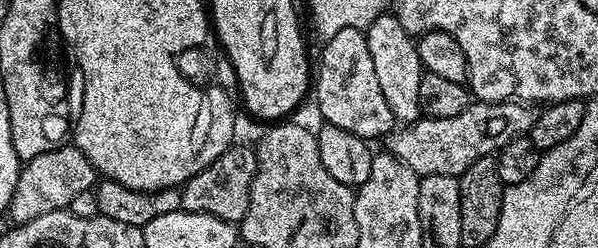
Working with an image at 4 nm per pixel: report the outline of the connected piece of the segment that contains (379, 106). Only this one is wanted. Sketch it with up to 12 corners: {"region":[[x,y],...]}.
{"region":[[343,28],[315,62],[324,121],[392,135],[365,31]]}

